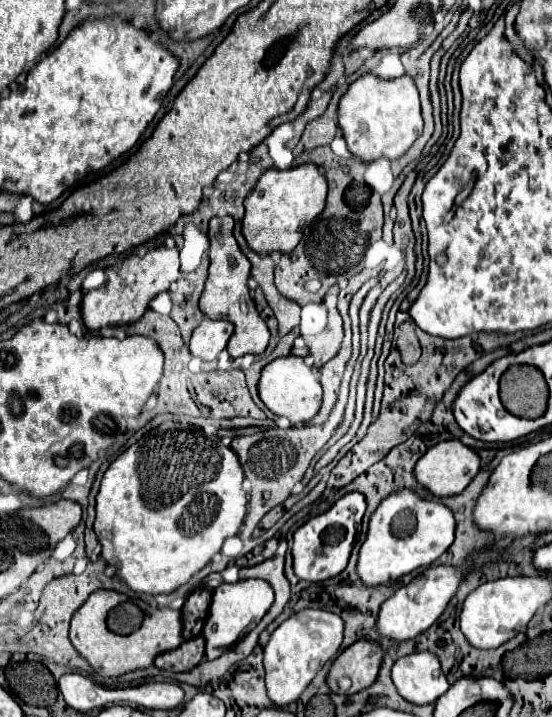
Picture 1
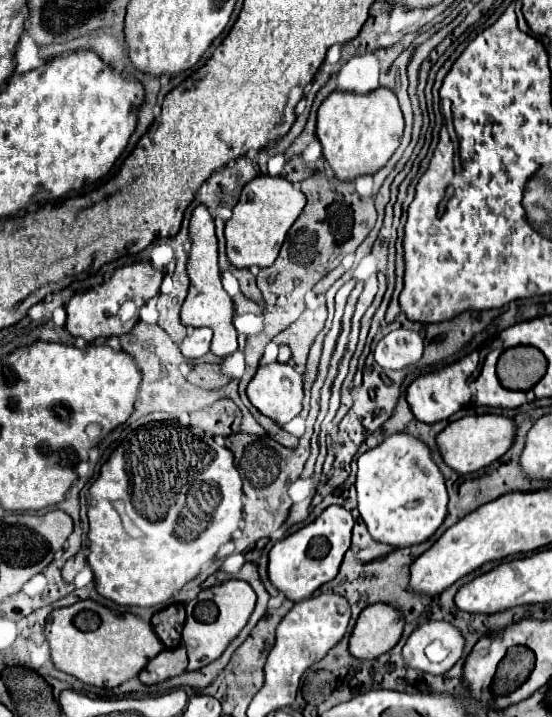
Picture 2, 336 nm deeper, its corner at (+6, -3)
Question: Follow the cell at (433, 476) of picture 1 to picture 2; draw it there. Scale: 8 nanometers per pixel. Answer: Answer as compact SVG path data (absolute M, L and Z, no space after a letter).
M480 415L480 417L462 417L458 421L452 421L438 437L436 437L436 445L438 451L444 459L444 463L454 469L456 473L468 475L468 473L476 473L484 467L488 467L490 463L494 463L496 459L500 459L512 445L514 439L514 423L510 419L504 419L500 415Z

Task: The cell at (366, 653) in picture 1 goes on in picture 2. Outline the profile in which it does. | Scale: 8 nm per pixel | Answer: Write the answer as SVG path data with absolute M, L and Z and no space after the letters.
M384 603L370 605L360 613L356 621L356 627L350 635L348 651L360 661L378 659L398 643L402 627L404 619L400 611Z

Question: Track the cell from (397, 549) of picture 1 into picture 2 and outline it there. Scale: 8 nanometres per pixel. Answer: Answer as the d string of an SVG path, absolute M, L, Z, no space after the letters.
M406 433L386 437L378 447L358 457L356 487L358 487L358 511L368 527L368 533L376 543L384 543L394 549L406 549L428 541L448 515L448 493L444 477L436 467L436 463L432 461L430 449L420 439Z

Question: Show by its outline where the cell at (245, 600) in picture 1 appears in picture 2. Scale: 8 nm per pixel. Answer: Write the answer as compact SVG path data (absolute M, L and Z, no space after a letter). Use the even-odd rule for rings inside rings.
M230 579L222 585L202 589L194 601L186 605L186 623L182 631L182 641L188 651L188 671L196 671L212 661L216 661L230 641L244 629L256 605L254 589L240 579ZM212 595L212 599L210 599Z

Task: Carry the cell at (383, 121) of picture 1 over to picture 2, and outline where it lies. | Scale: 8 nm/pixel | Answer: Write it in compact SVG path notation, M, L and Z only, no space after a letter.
M378 87L366 95L334 91L318 109L318 141L322 143L324 159L330 163L334 175L342 181L352 181L360 175L374 175L380 171L398 149L402 131L404 117L400 103L388 87Z

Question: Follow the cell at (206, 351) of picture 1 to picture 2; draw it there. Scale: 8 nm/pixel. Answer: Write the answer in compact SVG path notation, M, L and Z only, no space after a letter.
M206 327L190 329L188 335L186 335L186 339L180 345L182 355L188 357L188 359L204 357L210 351L210 341L212 341L212 331L210 329L206 329Z

